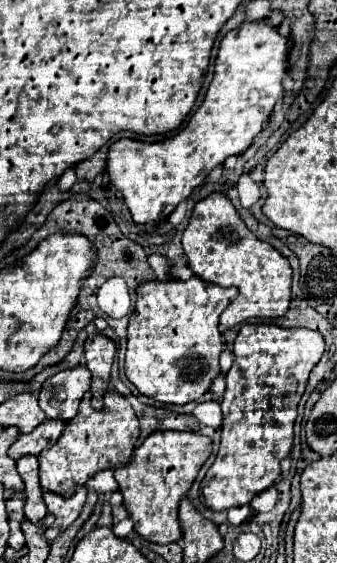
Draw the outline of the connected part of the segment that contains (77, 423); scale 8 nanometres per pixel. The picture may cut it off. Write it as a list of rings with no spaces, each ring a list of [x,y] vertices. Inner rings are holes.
[[[107,390],[103,408],[93,410],[89,394],[81,400],[79,412],[67,422],[59,442],[39,454],[39,478],[41,488],[55,494],[73,494],[77,484],[85,484],[101,470],[115,470],[131,460],[133,448],[139,438],[139,418],[135,416],[129,400],[117,390]]]

